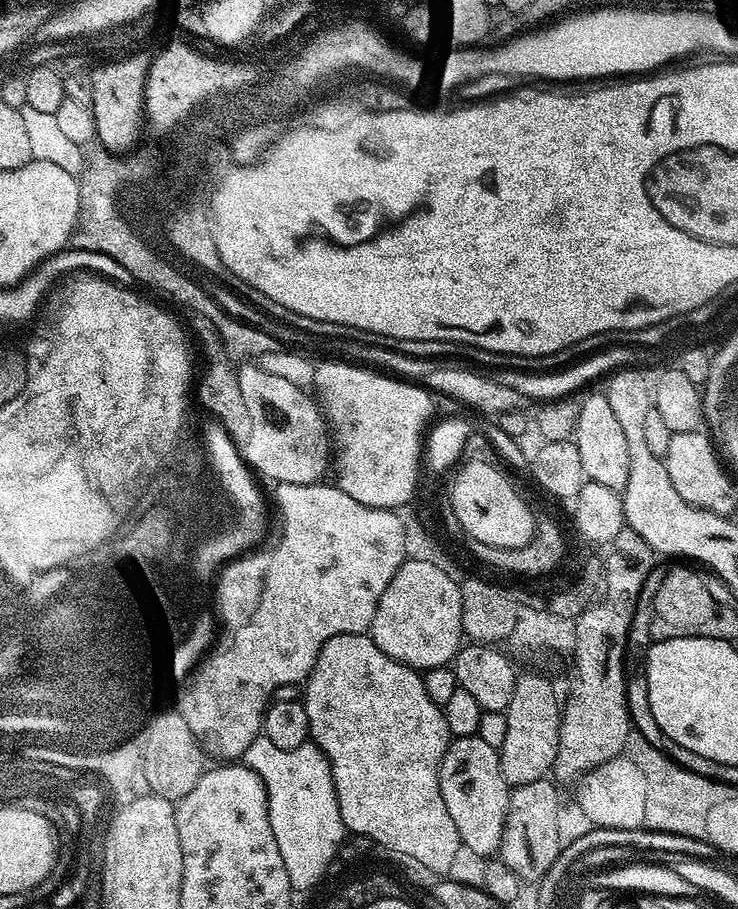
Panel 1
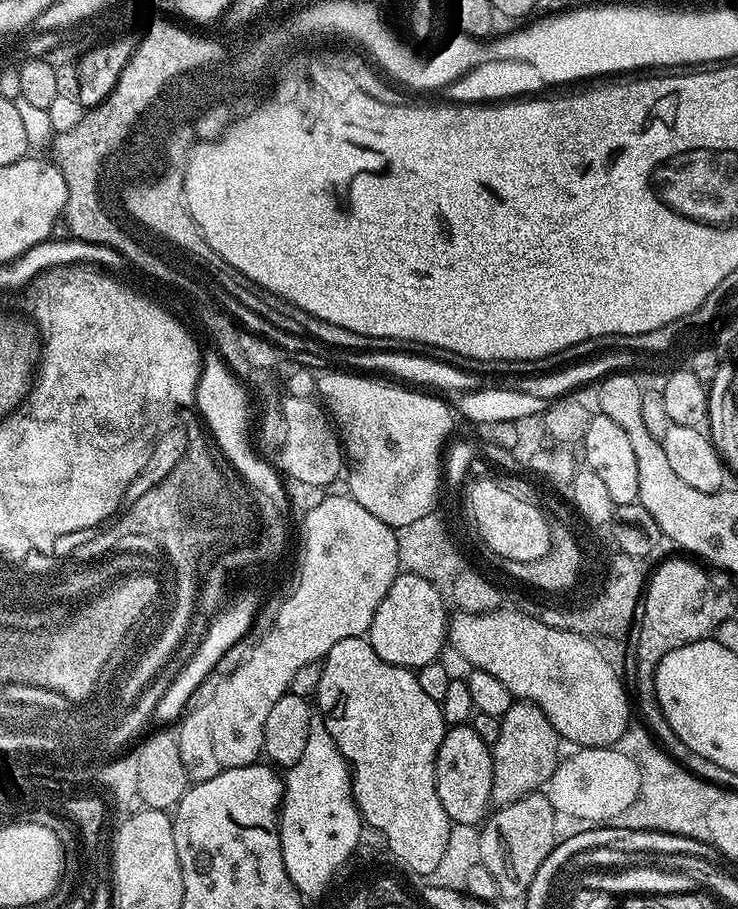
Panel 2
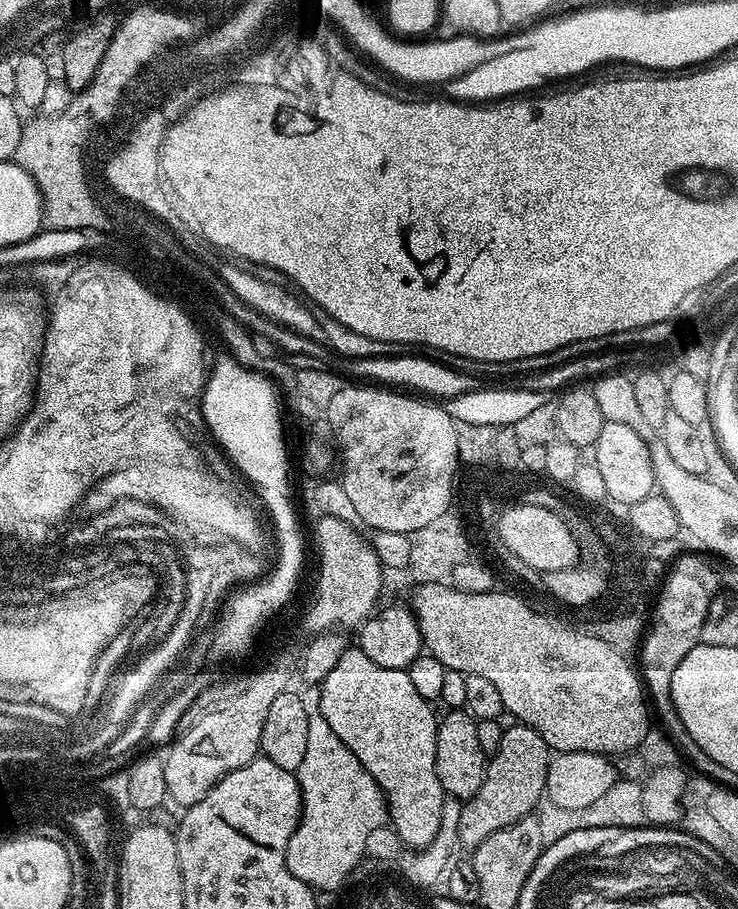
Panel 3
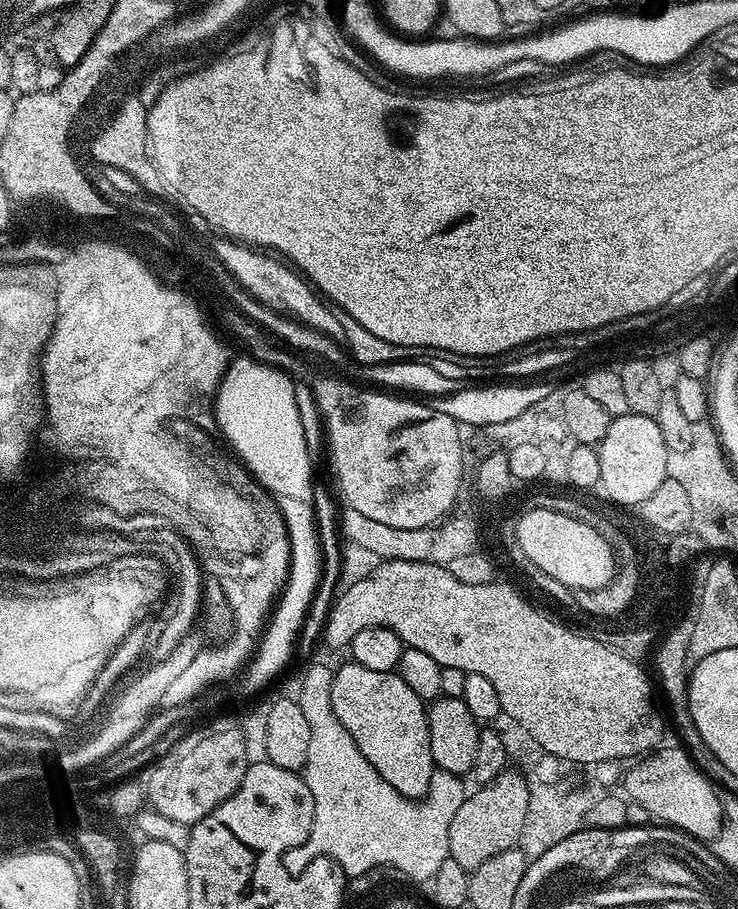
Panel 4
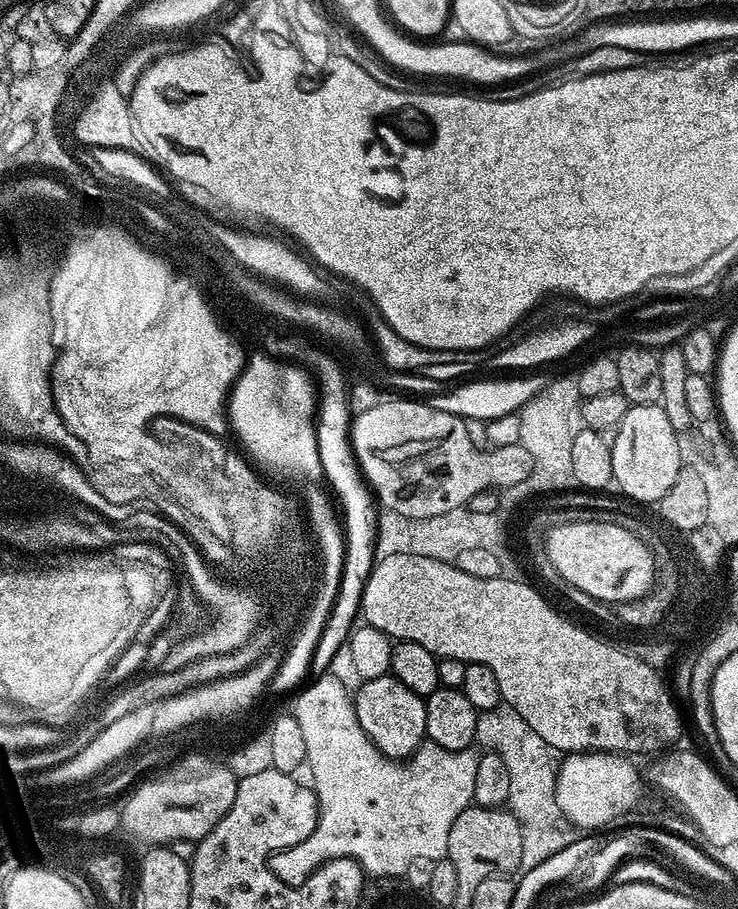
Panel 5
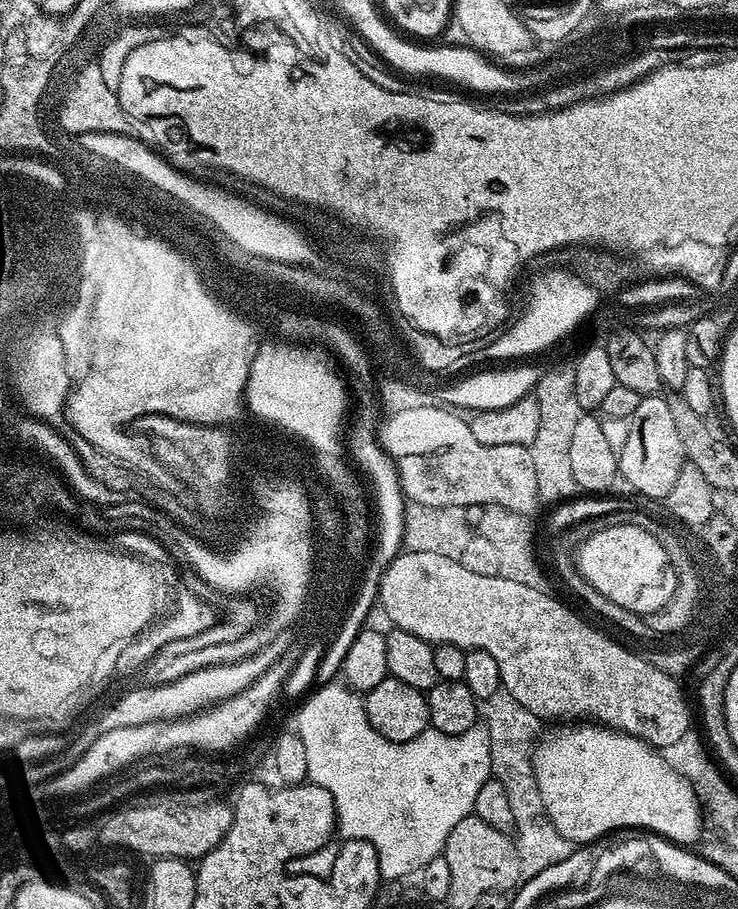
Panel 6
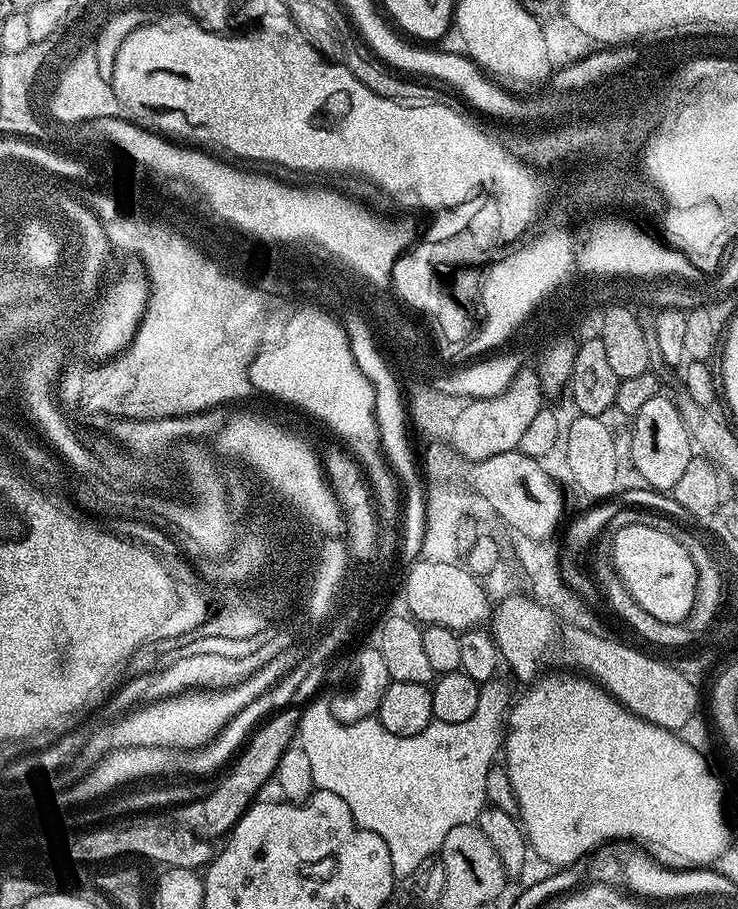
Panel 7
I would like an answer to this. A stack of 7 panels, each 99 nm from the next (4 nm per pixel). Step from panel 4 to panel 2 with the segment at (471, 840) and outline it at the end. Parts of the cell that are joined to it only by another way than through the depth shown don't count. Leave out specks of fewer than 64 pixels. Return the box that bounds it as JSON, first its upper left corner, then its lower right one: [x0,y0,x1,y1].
[491,702,562,806]

